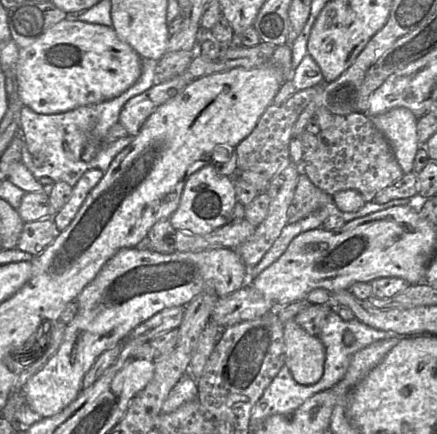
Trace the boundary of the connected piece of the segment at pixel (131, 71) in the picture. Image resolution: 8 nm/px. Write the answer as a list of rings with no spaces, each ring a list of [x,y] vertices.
[[[63,20],[32,45],[20,48],[17,92],[23,105],[39,114],[55,114],[111,100],[140,77],[142,58],[108,26]]]

